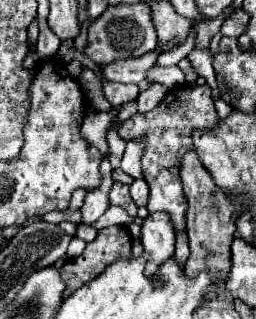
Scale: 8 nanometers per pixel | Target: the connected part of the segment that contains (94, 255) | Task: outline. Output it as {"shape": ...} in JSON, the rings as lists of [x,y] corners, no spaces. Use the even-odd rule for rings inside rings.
{"shape":[[[110,226],[98,230],[96,240],[86,246],[84,254],[78,258],[70,258],[60,268],[60,274],[68,284],[68,292],[64,292],[64,298],[76,292],[86,282],[94,280],[98,274],[104,272],[106,266],[110,266],[118,258],[130,258],[130,256],[132,256],[130,234],[124,226]]]}

